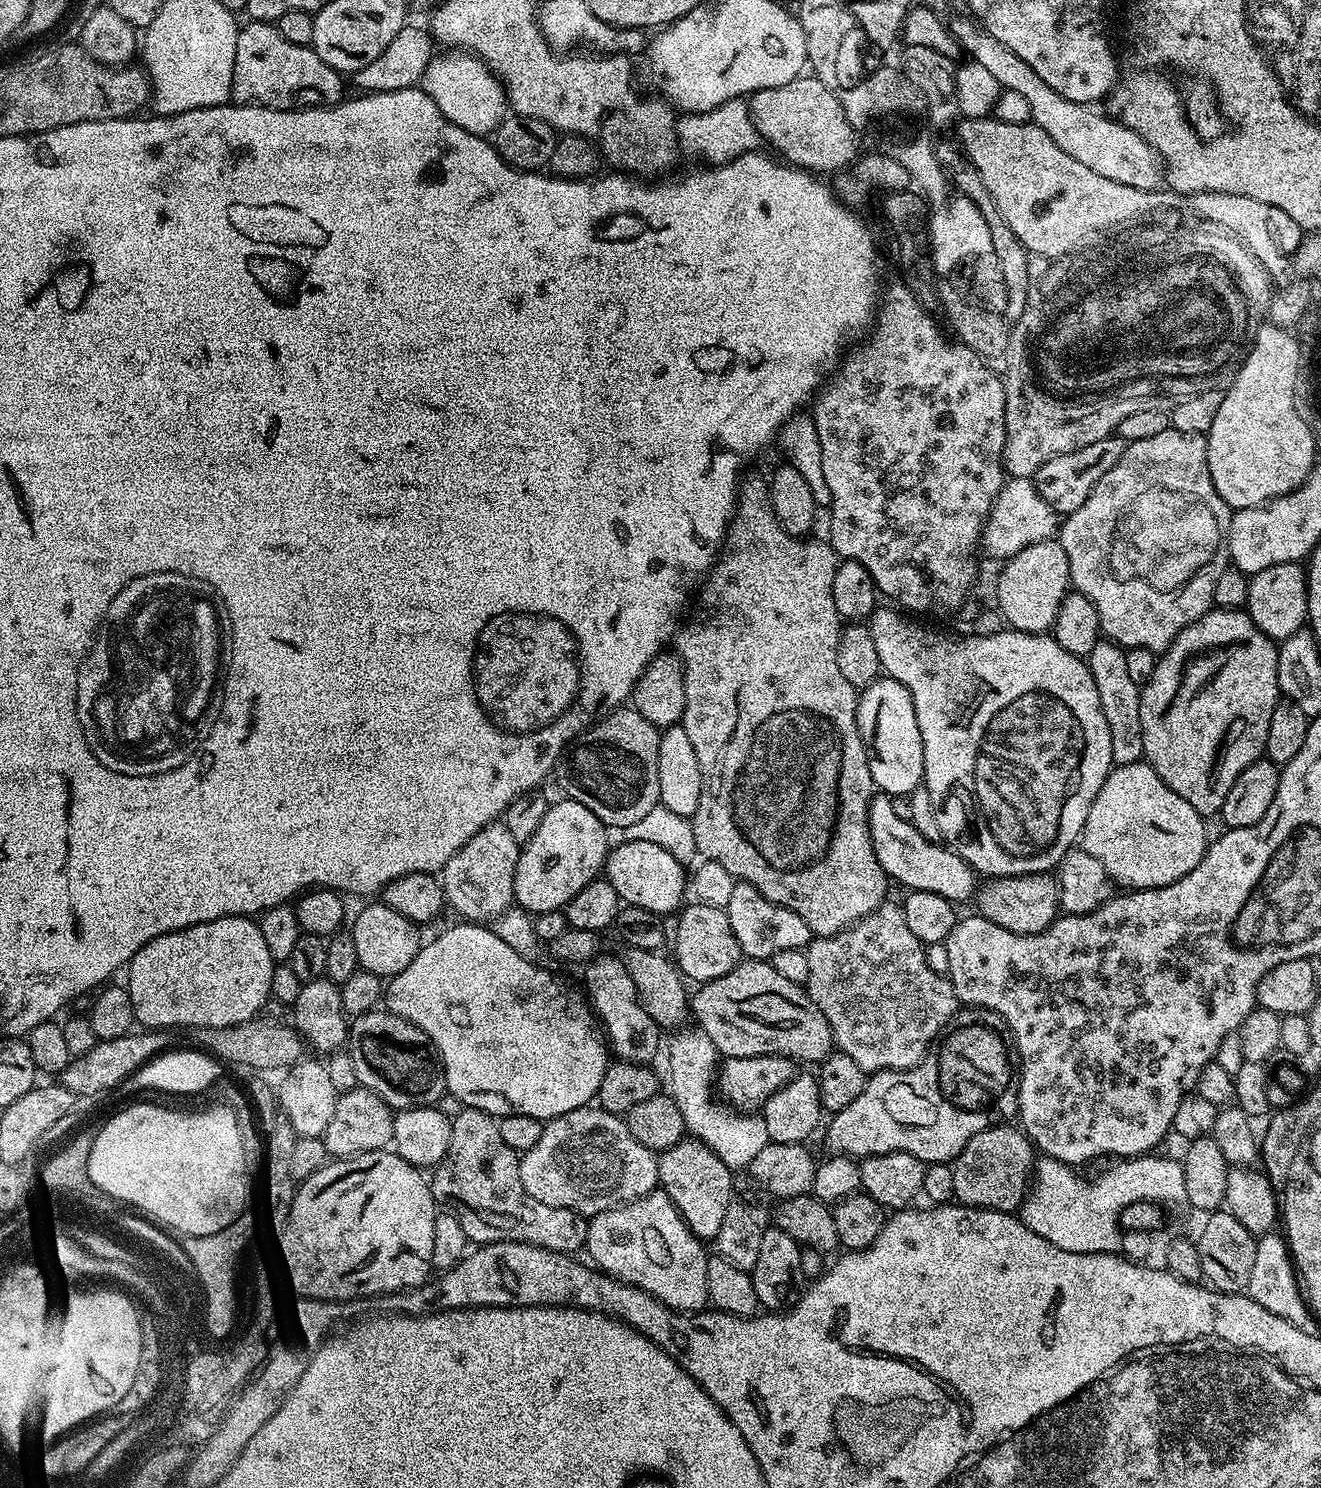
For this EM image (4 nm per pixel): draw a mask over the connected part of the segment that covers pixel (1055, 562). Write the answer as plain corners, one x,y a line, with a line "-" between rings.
1059,539
1043,540
1026,546
1018,554
1003,561
1000,573
996,576
996,604
1003,623
1017,632
1047,633
1052,623
1058,618
1058,606
1062,606
1062,598
1070,591
1070,562
1066,562
1066,550
1062,550

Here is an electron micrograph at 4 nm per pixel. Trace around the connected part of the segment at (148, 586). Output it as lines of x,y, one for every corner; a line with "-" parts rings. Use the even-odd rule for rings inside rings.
151,572
130,581
117,594
114,602
110,602
102,631
84,657
80,672
76,674
76,688
72,688
72,716
76,716
76,728
80,728
80,740
84,740
88,756
92,756
92,760
100,760
100,768
104,768
104,772
112,772
112,776
128,776
128,780
156,780
156,776
172,776
172,772
180,772
184,764
192,764
192,760
204,752
204,744
216,736
216,724
220,724
224,704
228,704
228,671
222,670
222,660
220,664
223,652
225,655
226,624
222,619
222,605
219,596
208,585
193,576
183,576
181,572
-
99,716
104,720
120,720
120,732
116,728
108,733
92,732
91,724

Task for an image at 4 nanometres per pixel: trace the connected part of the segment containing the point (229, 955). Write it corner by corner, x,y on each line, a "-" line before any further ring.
223,916
155,936
126,965
126,987
134,1006
135,1023
148,1030
172,1030
175,1024
185,1024
188,1028
199,1030
225,1028
255,1020
261,1015
260,1007
269,1003
273,967
274,961
262,939
259,923
246,916

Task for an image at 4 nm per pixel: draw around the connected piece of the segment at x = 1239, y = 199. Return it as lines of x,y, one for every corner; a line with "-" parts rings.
963,117
960,122
954,134
961,151
979,172
1000,216
1031,255
1046,257
1049,260
1066,256
1077,249
1081,245
1080,242
1095,237
1100,228
1114,226
1116,222
1141,216
1141,213
1157,206
1181,207
1201,221
1225,225
1234,232
1238,232
1243,225
1244,200
1248,199
1245,195
1214,191
1181,194
1169,188
1146,190
1132,187
1093,172
1073,156
1063,152
1057,144
1054,144
1054,140
1033,122
1006,123
989,117

